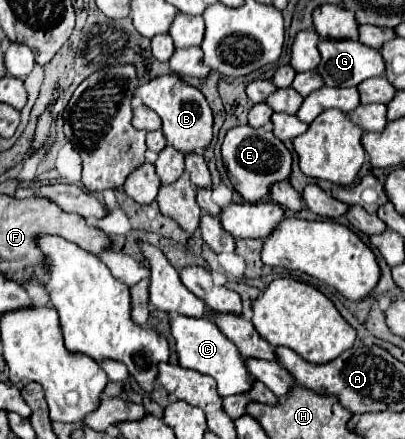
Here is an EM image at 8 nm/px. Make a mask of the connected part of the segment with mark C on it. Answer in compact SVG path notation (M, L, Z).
M179 315L179 317L171 319L171 333L177 341L179 365L185 369L203 373L203 375L211 375L217 381L219 395L229 397L229 395L239 395L239 393L253 389L255 379L251 377L243 357L239 355L237 347L221 333L221 329L213 321L209 321L205 317L195 319L195 317Z

